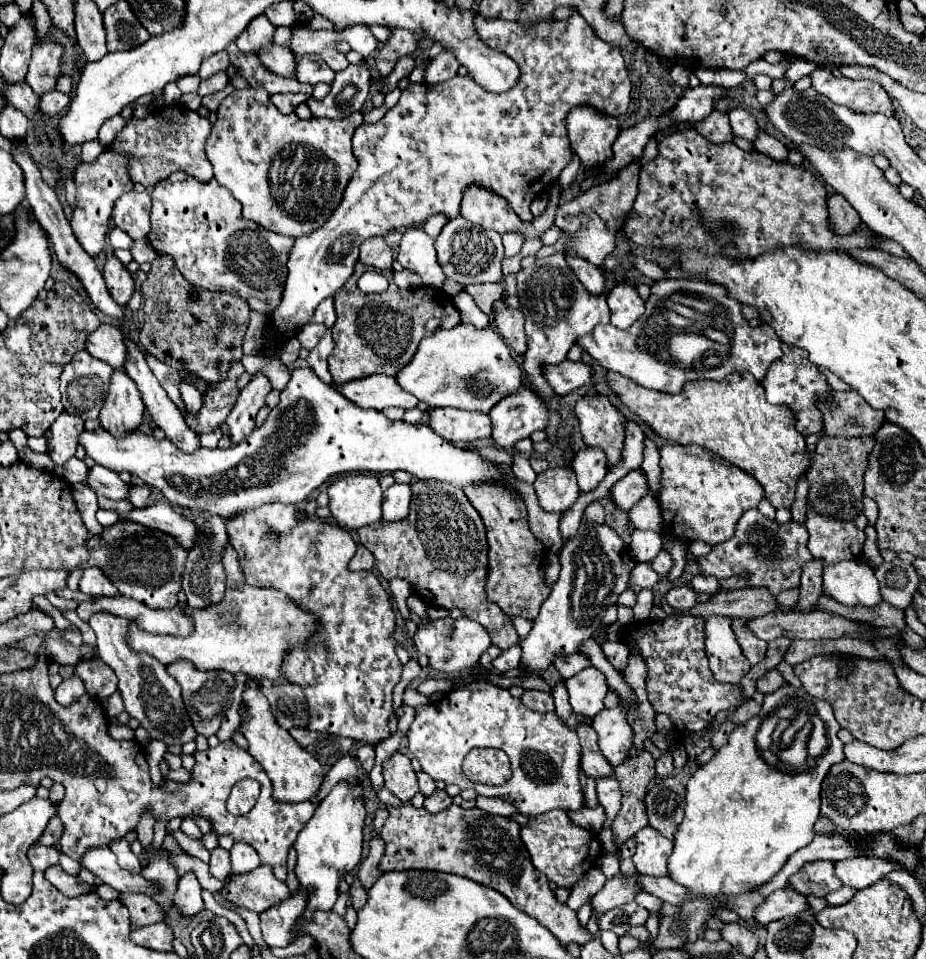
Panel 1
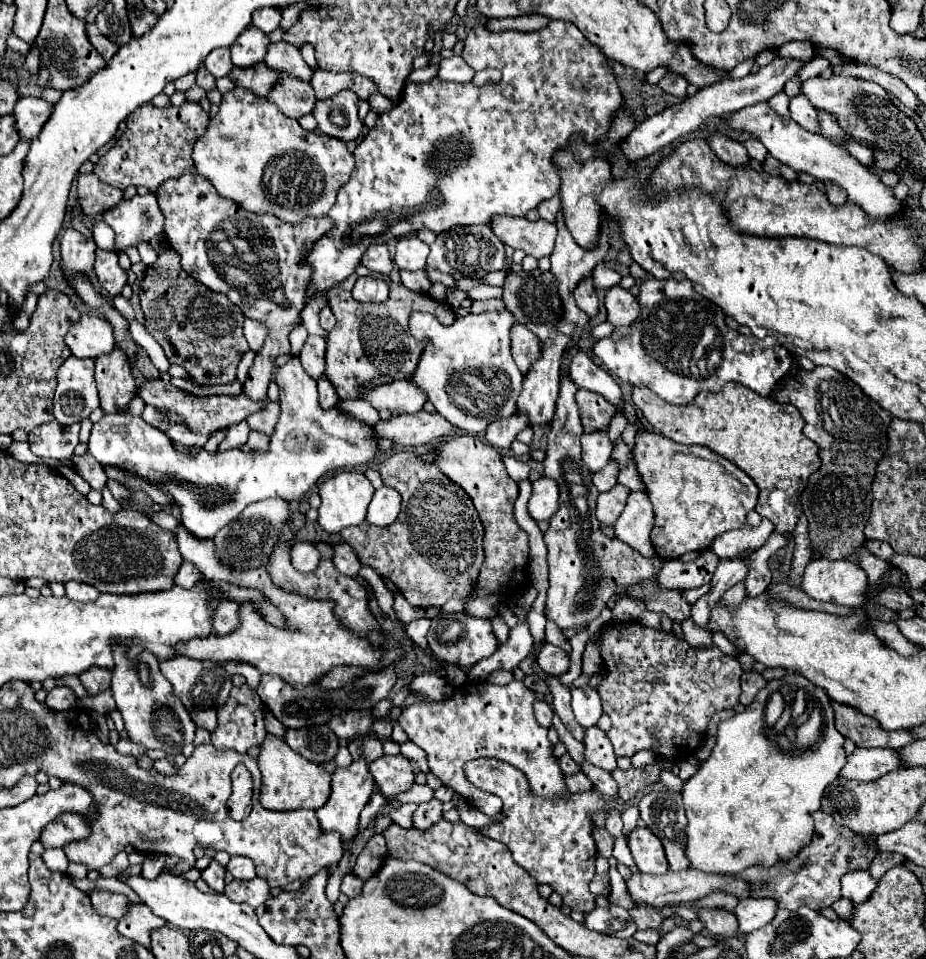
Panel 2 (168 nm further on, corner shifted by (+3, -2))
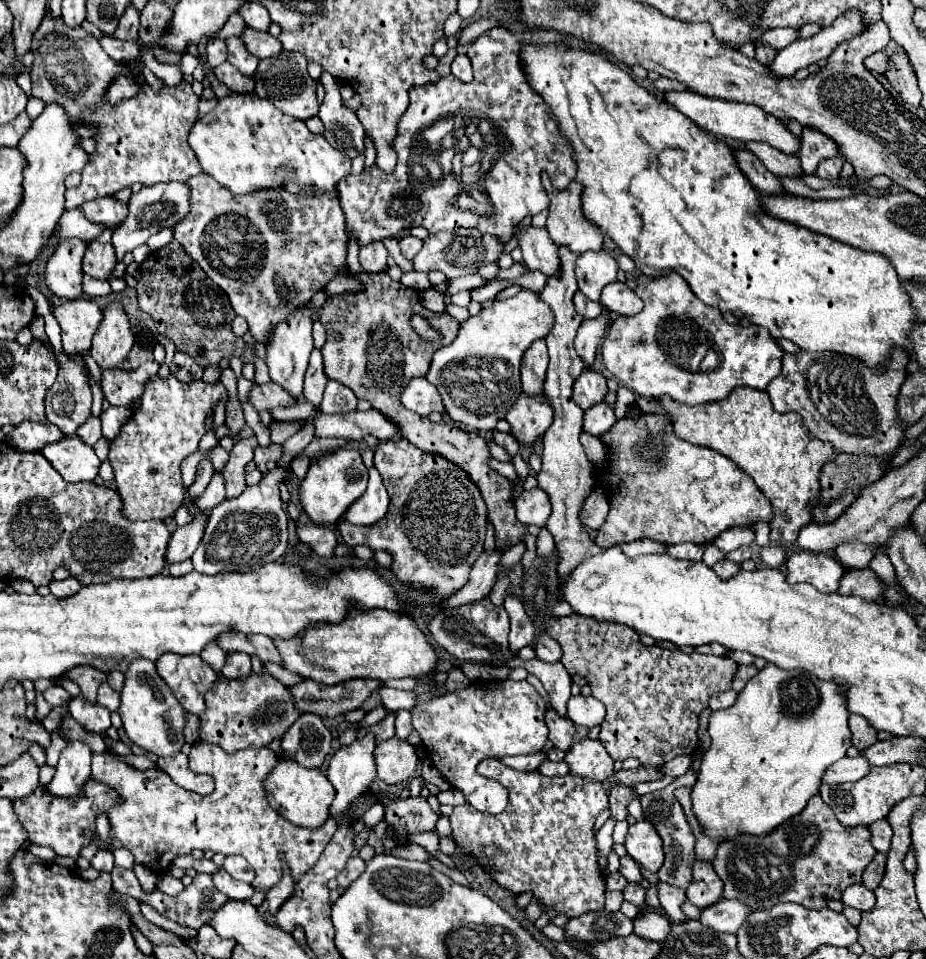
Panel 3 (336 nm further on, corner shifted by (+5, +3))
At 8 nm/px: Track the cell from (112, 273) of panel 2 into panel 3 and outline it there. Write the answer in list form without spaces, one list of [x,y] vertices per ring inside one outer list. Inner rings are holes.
[[[88,242],[82,270],[90,274],[92,278],[106,280],[108,274],[116,266],[116,256],[114,256],[114,246],[112,244],[102,244],[102,242]]]

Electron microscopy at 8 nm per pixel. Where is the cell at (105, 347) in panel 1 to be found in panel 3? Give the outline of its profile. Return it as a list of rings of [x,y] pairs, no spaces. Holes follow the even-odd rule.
[[[76,298],[50,308],[62,328],[62,346],[68,354],[84,354],[90,350],[92,336],[102,320],[102,310],[94,300]]]

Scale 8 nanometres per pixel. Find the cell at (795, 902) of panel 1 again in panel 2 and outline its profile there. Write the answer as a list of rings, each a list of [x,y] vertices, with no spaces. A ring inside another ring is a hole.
[[[762,897],[762,899],[744,899],[734,909],[734,915],[738,917],[738,927],[742,935],[748,935],[754,929],[760,929],[768,925],[778,911],[778,903],[774,899]]]

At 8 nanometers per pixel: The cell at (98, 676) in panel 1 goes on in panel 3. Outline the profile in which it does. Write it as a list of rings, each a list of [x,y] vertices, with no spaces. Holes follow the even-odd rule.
[[[76,666],[76,668],[68,670],[66,676],[68,676],[74,684],[78,684],[78,688],[82,690],[82,694],[84,694],[90,702],[96,700],[98,686],[106,680],[106,674],[100,672],[100,670],[96,670],[96,668],[92,668],[92,666]]]

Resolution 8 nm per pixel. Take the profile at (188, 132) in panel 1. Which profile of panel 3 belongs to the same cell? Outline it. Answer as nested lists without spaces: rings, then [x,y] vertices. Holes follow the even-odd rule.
[[[46,16],[32,38],[32,54],[34,64],[30,68],[32,78],[32,96],[40,98],[44,104],[60,104],[64,106],[64,112],[70,114],[72,120],[78,120],[90,128],[98,130],[96,136],[96,152],[88,154],[88,162],[82,170],[82,184],[78,188],[65,191],[65,208],[78,208],[82,202],[98,198],[98,196],[112,196],[122,188],[130,188],[132,184],[142,186],[154,186],[158,182],[186,182],[188,178],[200,174],[200,164],[192,148],[188,146],[188,132],[198,120],[198,96],[192,92],[190,82],[180,82],[178,86],[162,86],[160,90],[152,90],[142,74],[136,74],[136,70],[128,70],[126,64],[114,62],[108,58],[108,54],[102,50],[100,42],[78,28],[64,26],[62,20],[52,20]],[[118,74],[134,74],[134,78],[140,82],[140,94],[136,98],[120,100],[118,104],[110,104],[104,94],[108,86],[118,78]]]

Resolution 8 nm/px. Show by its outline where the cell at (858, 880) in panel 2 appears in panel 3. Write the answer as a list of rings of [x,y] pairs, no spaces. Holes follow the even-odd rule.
[[[856,884],[856,886],[850,886],[848,890],[844,890],[842,902],[860,912],[868,912],[874,906],[874,892],[862,884]]]

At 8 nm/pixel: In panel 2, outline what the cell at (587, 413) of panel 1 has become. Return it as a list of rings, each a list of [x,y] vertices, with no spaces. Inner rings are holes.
[[[580,389],[580,391],[576,391],[576,403],[578,403],[582,427],[586,433],[606,431],[610,427],[610,421],[614,417],[616,409],[602,395]]]

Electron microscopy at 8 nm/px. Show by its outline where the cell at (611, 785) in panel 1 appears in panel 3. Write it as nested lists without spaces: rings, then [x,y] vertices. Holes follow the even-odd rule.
[[[544,760],[538,768],[540,774],[544,776],[566,776],[568,774],[568,764],[566,762],[552,762],[552,760]]]

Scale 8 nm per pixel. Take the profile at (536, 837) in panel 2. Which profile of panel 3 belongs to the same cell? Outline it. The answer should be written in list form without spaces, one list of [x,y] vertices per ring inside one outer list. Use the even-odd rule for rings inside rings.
[[[494,758],[482,760],[478,766],[478,774],[494,778],[502,786],[506,786],[510,792],[510,800],[506,810],[498,816],[480,814],[480,810],[472,810],[472,806],[456,806],[450,816],[450,824],[452,838],[458,848],[464,854],[472,856],[500,888],[516,896],[532,892],[544,910],[554,910],[558,914],[566,914],[568,918],[604,910],[606,880],[596,858],[596,838],[592,832],[596,816],[604,808],[608,808],[608,794],[604,786],[598,782],[584,780],[580,776],[548,778],[540,772],[514,770]]]

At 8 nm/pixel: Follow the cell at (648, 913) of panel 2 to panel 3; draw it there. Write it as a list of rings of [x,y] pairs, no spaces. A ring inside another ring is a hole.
[[[628,882],[628,886],[624,888],[624,900],[626,902],[632,902],[632,904],[636,904],[638,908],[642,908],[644,906],[644,896],[646,896],[646,890],[640,886],[640,884],[636,884],[636,882]]]

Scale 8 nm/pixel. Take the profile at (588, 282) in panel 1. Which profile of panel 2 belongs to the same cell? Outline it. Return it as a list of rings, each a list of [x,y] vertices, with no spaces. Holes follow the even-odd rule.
[[[590,277],[582,279],[582,283],[578,283],[578,287],[574,289],[574,299],[576,299],[576,305],[578,305],[588,317],[594,317],[594,315],[598,313],[596,287],[594,287],[594,283],[590,283]]]

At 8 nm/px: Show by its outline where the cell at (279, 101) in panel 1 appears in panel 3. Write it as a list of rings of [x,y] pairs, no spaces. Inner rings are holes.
[[[282,50],[280,54],[274,54],[272,58],[260,60],[258,70],[254,74],[254,80],[256,80],[254,92],[260,98],[270,100],[280,112],[296,120],[308,120],[318,114],[318,100],[316,100],[316,82],[310,78],[306,66],[308,66],[308,60],[304,58],[304,54],[286,52],[286,50]]]

